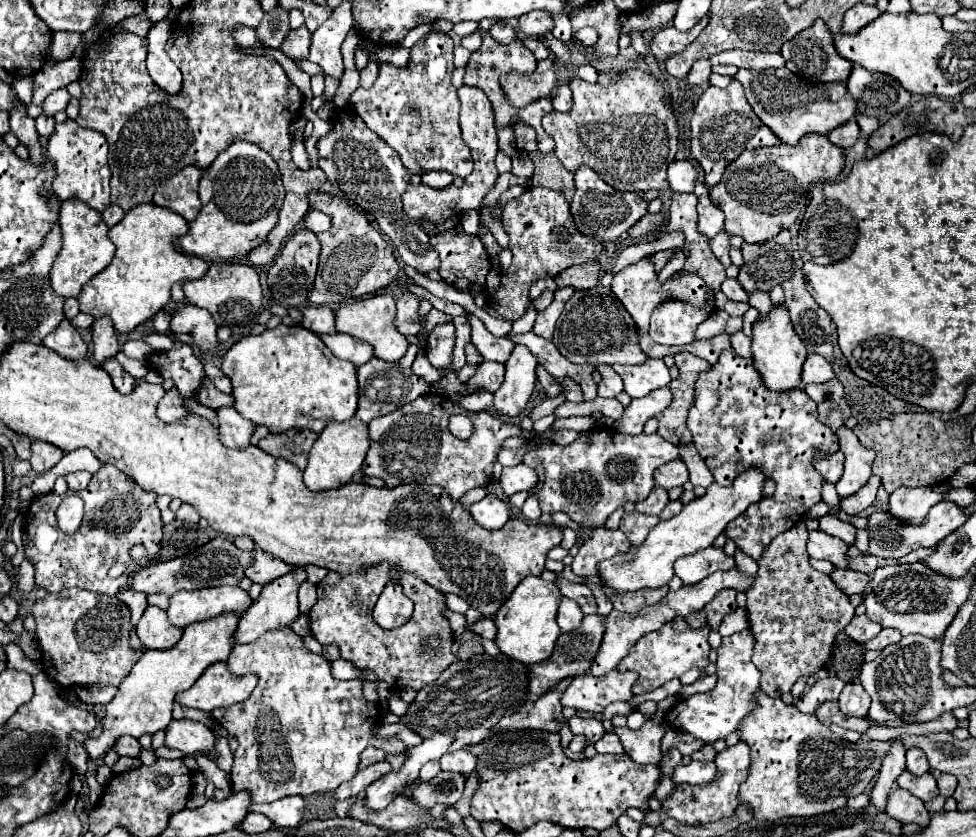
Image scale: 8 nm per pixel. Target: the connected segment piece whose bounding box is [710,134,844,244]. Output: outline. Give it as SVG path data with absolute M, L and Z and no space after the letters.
M806 134L800 138L796 146L778 144L772 148L756 148L756 150L744 150L734 162L726 166L726 172L722 180L710 188L710 200L726 214L726 232L730 236L740 236L748 244L760 244L768 238L774 238L782 228L790 228L802 210L806 208L806 194L808 186L818 180L832 180L836 178L844 168L844 150L838 146L832 146L826 136L818 134Z

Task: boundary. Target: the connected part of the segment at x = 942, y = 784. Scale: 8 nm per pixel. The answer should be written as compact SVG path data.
M942 772L938 776L938 790L940 790L940 794L948 796L948 790L952 792L954 786L956 786L956 780L954 780L954 776L948 776L948 772Z

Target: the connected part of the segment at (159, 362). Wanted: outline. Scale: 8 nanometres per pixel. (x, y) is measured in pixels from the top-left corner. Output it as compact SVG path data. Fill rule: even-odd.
M174 340L172 350L152 352L146 356L146 364L150 370L156 370L164 378L172 378L184 398L194 396L202 378L206 376L200 360L192 354L192 348L180 340Z

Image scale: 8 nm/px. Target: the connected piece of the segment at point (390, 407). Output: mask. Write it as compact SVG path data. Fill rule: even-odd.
M372 358L366 364L358 366L356 372L358 372L358 388L360 388L356 416L366 424L378 416L394 412L396 408L416 400L418 396L422 396L424 392L430 390L430 386L422 378L416 378L416 374L412 374L412 370L402 368L398 362L384 362L384 360Z

